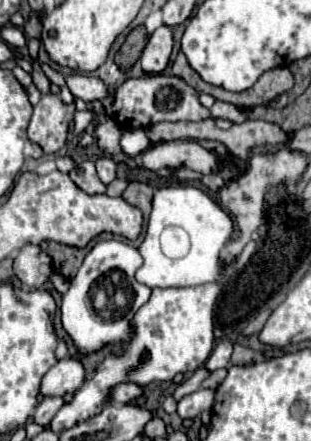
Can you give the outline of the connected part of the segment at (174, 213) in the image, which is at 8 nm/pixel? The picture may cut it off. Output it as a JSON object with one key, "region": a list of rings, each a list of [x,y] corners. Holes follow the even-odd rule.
{"region":[[[170,186],[162,188],[154,194],[152,200],[152,214],[148,220],[148,232],[144,242],[140,244],[140,254],[144,258],[142,268],[136,272],[136,280],[142,284],[148,284],[150,288],[188,288],[188,286],[200,286],[208,282],[224,282],[222,280],[222,268],[218,262],[220,250],[230,240],[234,228],[230,216],[202,190],[194,186]],[[168,226],[184,228],[190,238],[190,248],[182,258],[168,258],[162,252],[160,234]]]}

